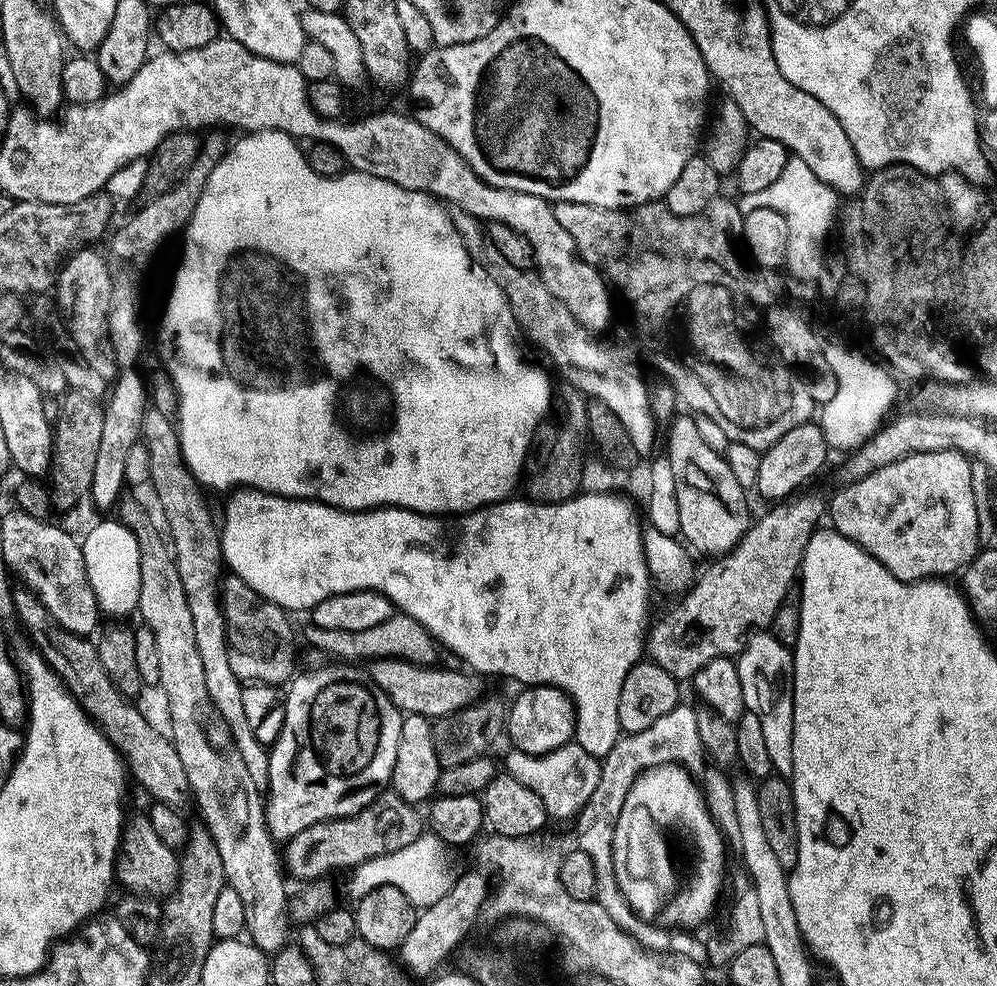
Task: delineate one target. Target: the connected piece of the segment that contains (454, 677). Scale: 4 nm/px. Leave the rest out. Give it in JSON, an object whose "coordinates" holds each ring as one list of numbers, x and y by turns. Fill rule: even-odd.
{"coordinates":[[395,657,372,660,367,663,366,674,372,684,386,693,392,704,409,715,440,719,457,712,467,705,475,704,485,693,485,681,479,673,471,670,446,670,441,666,411,664]]}

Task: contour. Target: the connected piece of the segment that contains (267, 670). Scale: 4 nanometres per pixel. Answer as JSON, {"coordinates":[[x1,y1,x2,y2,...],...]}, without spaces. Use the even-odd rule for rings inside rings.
{"coordinates":[[235,574,220,577,220,609,224,612,230,670,234,670,241,682,283,685,293,675,289,613,278,605,271,604,267,598,256,593,241,576]]}

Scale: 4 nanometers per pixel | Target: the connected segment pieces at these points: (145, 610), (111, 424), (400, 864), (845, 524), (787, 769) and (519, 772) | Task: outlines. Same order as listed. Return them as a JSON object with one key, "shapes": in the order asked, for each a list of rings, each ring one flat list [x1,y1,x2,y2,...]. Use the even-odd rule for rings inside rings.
{"shapes":[[[126,498,121,499,118,504,118,509,120,508,120,513,118,513,118,519,121,524,125,524,128,529,134,534,136,539,136,547,138,549,138,591,136,594,136,607,138,609,138,616,141,616,143,627,148,628,154,634,154,646,158,646,158,670,160,671,160,678,162,681,162,689,168,695,168,704,172,707,172,712,176,716,180,716,180,724,184,728,176,728,173,732,170,732,170,739,175,750,178,753,182,766,184,766,184,772,186,772,186,778,189,782,191,797,193,798,194,804,196,802,196,808,200,811,200,816,202,819,203,827,207,828,208,833,212,836,212,841,218,846,218,855,222,858,222,870,224,871,224,879,226,881,227,887,232,888,238,894,238,898,242,898,242,906,246,910,246,922,244,923,246,929,247,939,252,943,254,947,257,948,259,952,265,954,275,954,280,951,281,948,285,947,286,941,284,940,288,936,288,924,290,925,289,917,287,916,286,911,290,906,290,892,287,892,284,889,284,880,286,881,286,872,282,867,282,856,278,851,277,843,273,840,272,836,268,833,268,827,264,822,264,800,262,799,261,789,258,789,254,781,251,779,249,771,242,760,242,756,237,748,237,744,233,739,233,735,230,734,230,730,223,726,217,726,217,728,196,728,200,724,200,720,196,715,199,714,200,703,205,703,208,700,208,691,204,685,204,675,202,674,202,660,198,658,196,653,196,643,194,642,194,626,192,619,190,618,190,610,186,606,186,600,184,598,184,591,182,590,182,584,176,573,176,566,173,560,173,557,170,555,169,549,166,547,165,537,162,535,160,537,160,532,158,529,152,525,152,520,148,517,148,512,139,504,136,500,126,500]],[[124,368,116,376,116,385,111,385,107,393,102,411,102,438,98,441,98,454,94,458,94,478,90,489,90,500,100,508,108,508,117,503,121,497,120,488,125,487,124,471,126,470,126,454,132,444,137,443,140,435,140,424,144,420,146,405,149,403,149,389,146,380,132,368]],[[422,834,410,846,402,846,402,850,394,850,394,854,382,854,378,858,370,858,357,868,351,869,348,880,348,892,353,901,361,900,370,890,378,890,378,886,398,886,402,894,411,902,413,909,423,910,434,906,438,898,442,898,452,888,454,872,448,869,446,846,431,834]],[[950,450,918,453,882,466,860,481,845,483,841,492,830,500,831,527,859,544,899,580,951,577,951,572,959,573,967,568,981,547,980,512,972,489,972,468,974,464,969,457]],[[760,630,754,636,756,656,744,654,739,657,741,677,750,685,750,699,747,711,758,714,766,737,766,751,770,754,772,771,777,776,791,777,794,766,794,702,792,701,792,652,771,631],[752,683,752,684,751,684]],[[574,742,563,744,558,750,548,752,544,756,531,756,525,752,509,751,504,764,507,775,518,778,522,786,530,786,538,798,542,798,542,806,546,806,549,817,555,820,568,820,580,815,586,806,590,794,598,786,601,761,597,757,586,754,582,746]]]}

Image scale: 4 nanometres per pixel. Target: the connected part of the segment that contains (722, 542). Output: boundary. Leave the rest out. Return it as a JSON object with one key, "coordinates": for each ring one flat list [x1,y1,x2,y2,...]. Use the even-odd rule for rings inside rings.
{"coordinates":[[677,415,666,429,668,429,666,455,674,472,675,493,678,496,679,521,681,522,679,535,693,553,701,552,704,556,723,557,724,553,735,548,736,543,748,530,750,515,748,516,748,500,744,497,747,496,746,489,734,478,734,473,730,470,725,457,710,450,707,442,698,434,698,426,695,425,691,415]]}

